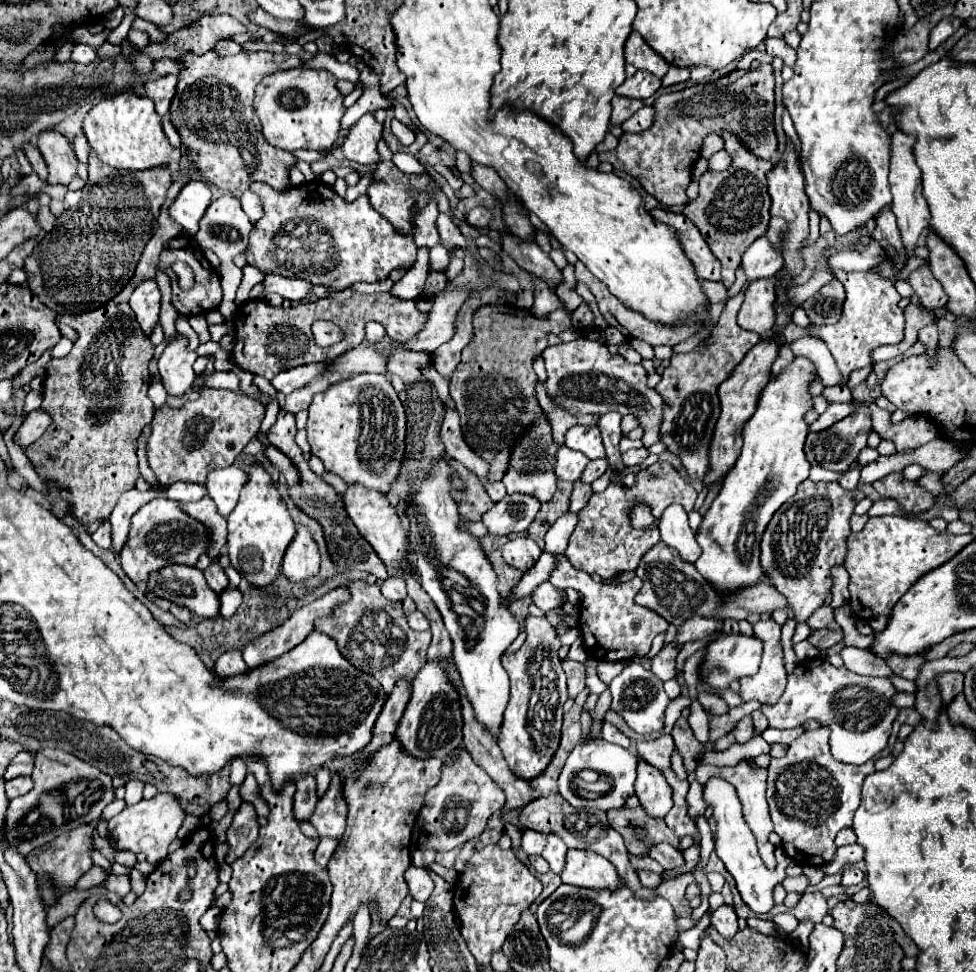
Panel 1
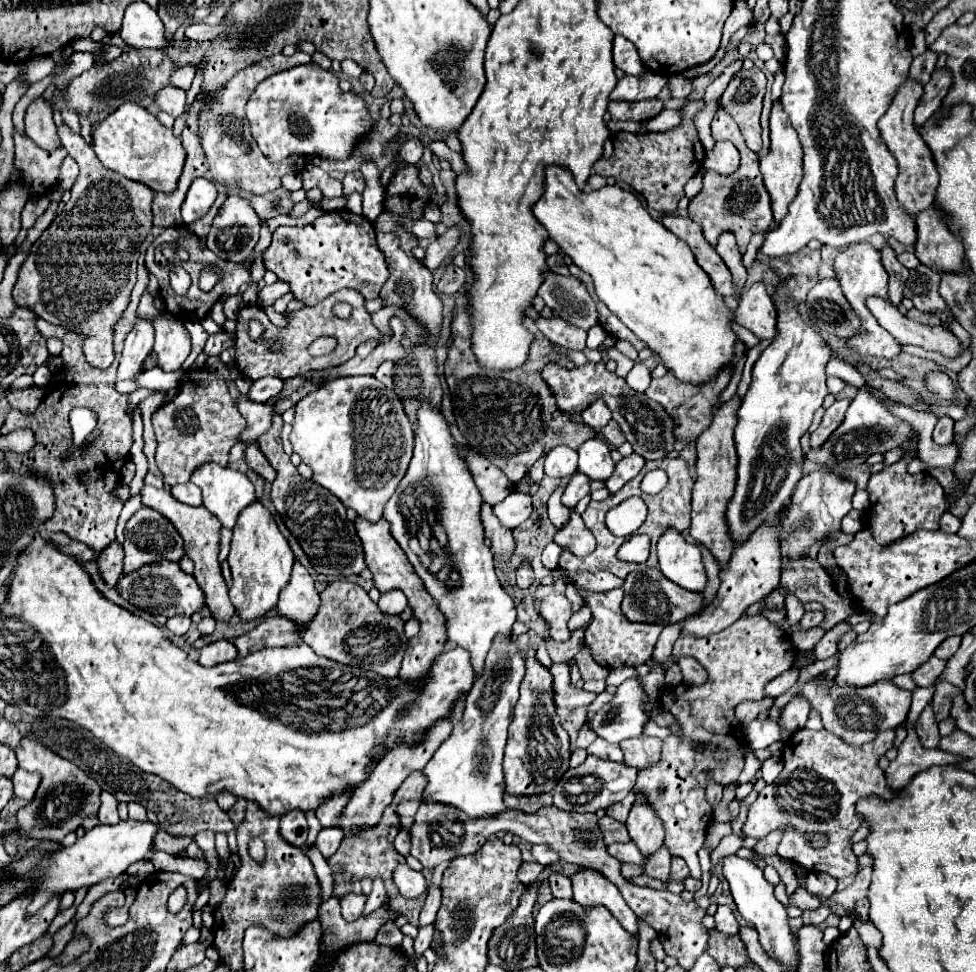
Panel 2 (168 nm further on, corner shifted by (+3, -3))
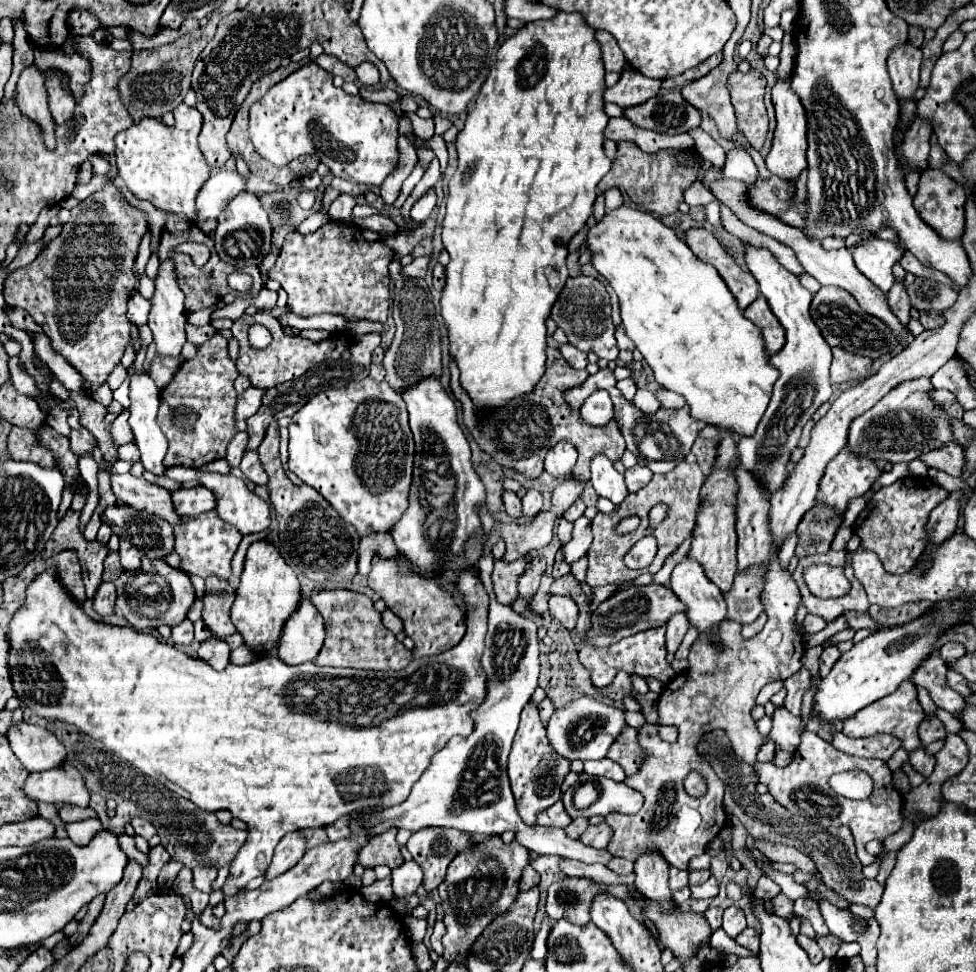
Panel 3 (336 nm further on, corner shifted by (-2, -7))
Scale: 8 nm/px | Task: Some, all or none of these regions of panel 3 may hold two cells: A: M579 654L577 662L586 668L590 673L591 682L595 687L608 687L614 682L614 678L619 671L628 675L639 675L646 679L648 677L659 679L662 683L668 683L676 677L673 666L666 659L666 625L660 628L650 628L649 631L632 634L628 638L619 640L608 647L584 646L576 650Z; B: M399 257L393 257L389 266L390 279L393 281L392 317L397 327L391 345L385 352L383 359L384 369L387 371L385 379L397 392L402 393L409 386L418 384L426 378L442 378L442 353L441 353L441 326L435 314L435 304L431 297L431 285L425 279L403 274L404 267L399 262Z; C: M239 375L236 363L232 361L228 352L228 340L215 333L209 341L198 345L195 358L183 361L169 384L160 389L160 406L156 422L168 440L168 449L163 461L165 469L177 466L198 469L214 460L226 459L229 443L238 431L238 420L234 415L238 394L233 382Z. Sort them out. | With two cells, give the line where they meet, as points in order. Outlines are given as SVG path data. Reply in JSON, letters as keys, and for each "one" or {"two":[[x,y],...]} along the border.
{"A":"one","B":"one","C":"one"}

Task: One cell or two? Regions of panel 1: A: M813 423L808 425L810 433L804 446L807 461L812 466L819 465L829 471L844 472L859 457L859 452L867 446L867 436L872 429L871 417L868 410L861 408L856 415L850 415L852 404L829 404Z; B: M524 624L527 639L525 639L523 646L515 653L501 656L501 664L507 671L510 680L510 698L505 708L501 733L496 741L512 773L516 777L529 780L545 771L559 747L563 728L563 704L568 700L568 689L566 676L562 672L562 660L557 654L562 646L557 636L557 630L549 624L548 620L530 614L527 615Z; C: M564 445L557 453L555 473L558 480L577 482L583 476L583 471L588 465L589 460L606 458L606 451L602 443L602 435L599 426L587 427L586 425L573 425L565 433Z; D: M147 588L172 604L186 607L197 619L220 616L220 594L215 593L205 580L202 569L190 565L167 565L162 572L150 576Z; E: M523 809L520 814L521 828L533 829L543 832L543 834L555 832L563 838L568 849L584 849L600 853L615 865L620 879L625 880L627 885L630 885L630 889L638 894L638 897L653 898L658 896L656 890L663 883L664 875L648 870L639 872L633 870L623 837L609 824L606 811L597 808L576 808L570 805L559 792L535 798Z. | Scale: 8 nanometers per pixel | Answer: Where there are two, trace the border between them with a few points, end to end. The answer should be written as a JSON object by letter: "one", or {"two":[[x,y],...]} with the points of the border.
{"A":{"two":[[850,415],[840,418],[827,428],[810,432]]},"B":"one","C":{"two":[[564,445],[582,452],[589,459]]},"D":"one","E":{"two":[[637,872],[638,880],[645,887],[655,890]]}}

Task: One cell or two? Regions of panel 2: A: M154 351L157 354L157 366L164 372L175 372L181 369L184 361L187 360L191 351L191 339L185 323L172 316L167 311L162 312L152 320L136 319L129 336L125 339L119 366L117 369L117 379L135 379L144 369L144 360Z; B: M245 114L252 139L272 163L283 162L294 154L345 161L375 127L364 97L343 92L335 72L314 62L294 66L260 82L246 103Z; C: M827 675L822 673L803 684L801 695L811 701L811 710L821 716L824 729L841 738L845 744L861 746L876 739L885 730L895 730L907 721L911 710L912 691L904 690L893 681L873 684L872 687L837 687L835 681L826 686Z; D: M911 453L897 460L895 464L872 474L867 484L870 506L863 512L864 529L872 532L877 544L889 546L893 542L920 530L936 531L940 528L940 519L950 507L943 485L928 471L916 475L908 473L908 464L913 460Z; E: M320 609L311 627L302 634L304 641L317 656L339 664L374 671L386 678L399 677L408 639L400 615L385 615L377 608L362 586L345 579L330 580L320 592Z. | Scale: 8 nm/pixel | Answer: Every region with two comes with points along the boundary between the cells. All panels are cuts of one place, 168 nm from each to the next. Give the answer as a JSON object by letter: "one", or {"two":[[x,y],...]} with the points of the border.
{"A":{"two":[[151,320],[152,335],[153,350]]},"B":"one","C":"one","D":"one","E":"one"}

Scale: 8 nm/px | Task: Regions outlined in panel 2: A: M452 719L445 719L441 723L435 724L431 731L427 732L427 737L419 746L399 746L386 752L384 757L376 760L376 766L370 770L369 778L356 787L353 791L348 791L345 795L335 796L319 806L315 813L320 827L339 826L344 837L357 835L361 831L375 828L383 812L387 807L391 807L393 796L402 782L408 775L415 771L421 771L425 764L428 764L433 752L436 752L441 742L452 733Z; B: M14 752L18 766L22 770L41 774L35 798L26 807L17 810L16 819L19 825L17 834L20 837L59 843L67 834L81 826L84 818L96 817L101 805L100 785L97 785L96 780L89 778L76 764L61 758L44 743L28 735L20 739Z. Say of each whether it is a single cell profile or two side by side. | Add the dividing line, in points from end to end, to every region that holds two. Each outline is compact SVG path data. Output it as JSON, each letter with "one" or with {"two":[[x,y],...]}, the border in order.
{"A":{"two":[[351,791],[347,803],[339,814],[337,824]]},"B":"one"}

